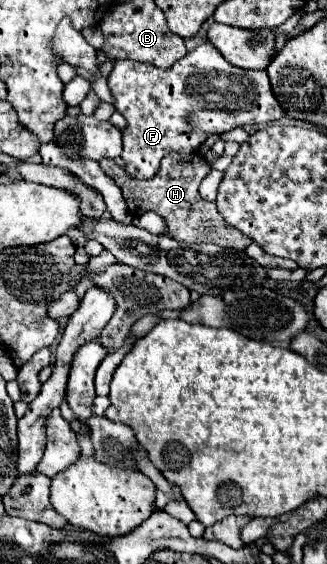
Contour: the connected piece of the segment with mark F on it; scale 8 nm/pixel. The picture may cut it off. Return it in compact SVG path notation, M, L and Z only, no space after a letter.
M209 40L169 68L157 68L149 62L117 60L107 82L115 98L115 110L127 120L127 126L121 130L125 172L137 180L153 178L161 158L169 152L189 154L199 150L211 134L223 134L237 126L263 124L285 116L271 92L267 72L243 70L229 64Z

